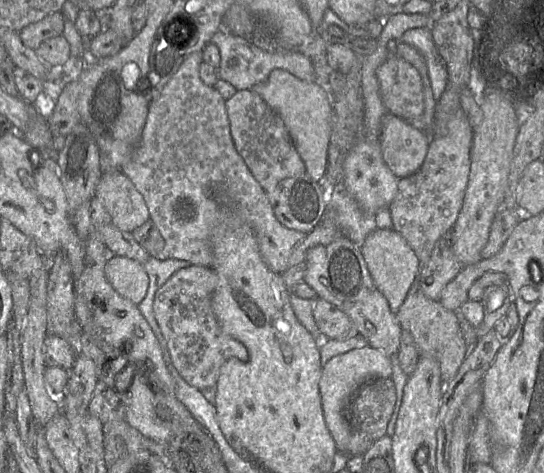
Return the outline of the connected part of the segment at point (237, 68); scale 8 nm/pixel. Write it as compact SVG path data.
M224 28L218 29L213 34L210 43L219 49L220 64L217 69L219 79L230 83L237 91L251 89L255 84L265 81L275 69L283 69L306 82L316 80L311 61L299 50L264 50L256 47L250 40L227 32Z

